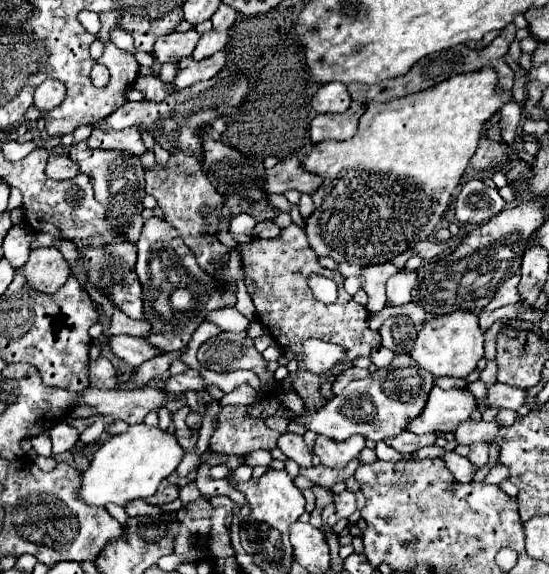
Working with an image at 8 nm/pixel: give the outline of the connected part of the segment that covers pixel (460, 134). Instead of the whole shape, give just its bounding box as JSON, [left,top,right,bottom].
[304,67,512,267]

